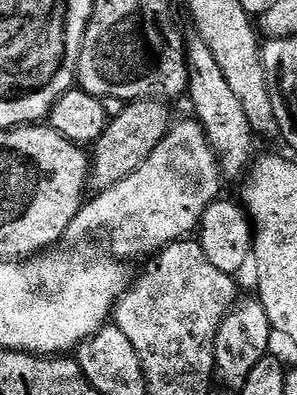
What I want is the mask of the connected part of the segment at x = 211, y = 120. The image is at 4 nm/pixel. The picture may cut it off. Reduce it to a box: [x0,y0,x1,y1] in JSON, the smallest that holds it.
[186,35,256,178]

